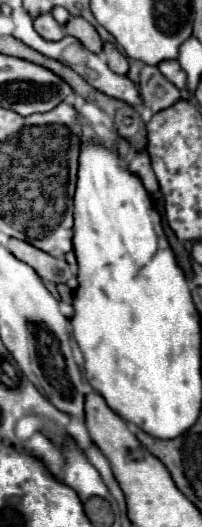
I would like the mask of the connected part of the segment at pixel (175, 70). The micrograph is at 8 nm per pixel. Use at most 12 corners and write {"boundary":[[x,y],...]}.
{"boundary":[[178,61],[158,65],[168,81],[178,89],[186,87],[186,73]]}

